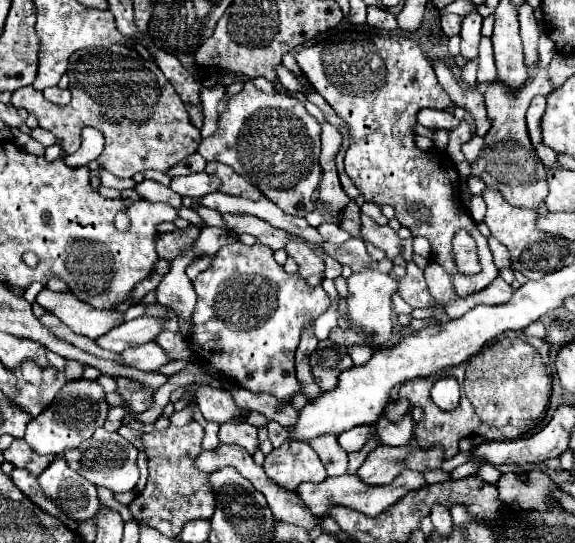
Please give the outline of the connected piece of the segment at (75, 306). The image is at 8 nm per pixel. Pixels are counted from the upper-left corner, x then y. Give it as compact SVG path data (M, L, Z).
M42 289L36 297L36 303L54 313L74 333L86 335L90 339L98 339L110 329L124 323L124 315L120 311L98 311L94 307L88 307L88 303L76 299L70 291L56 293L50 289Z

